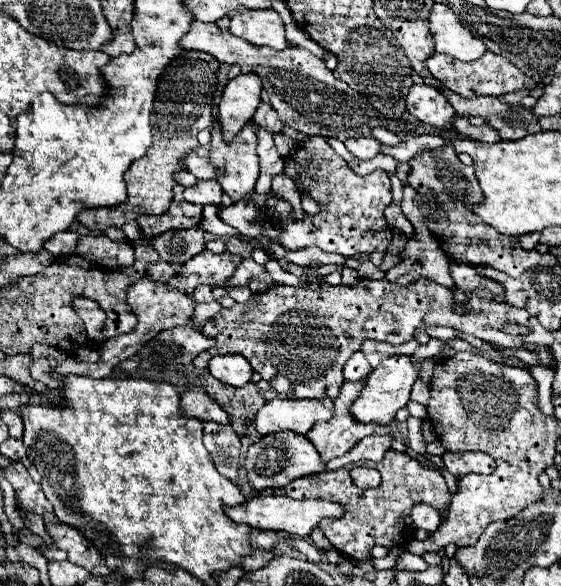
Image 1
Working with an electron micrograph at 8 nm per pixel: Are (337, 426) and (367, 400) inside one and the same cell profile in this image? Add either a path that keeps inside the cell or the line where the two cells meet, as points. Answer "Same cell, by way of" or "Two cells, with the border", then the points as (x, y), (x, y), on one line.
Two cells, with the border (364, 381), (359, 396), (355, 398), (355, 401), (352, 401), (349, 412), (357, 422), (365, 424), (375, 423), (379, 428)

